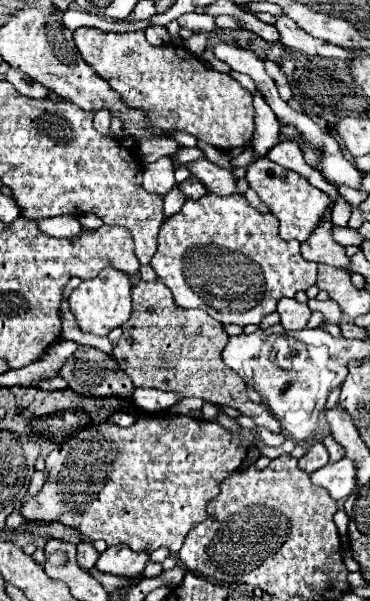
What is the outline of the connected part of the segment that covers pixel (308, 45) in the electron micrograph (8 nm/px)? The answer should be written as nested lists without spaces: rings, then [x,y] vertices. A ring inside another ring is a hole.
[[[282,16],[276,20],[276,28],[282,36],[282,44],[292,48],[292,50],[300,50],[304,54],[316,56],[318,54],[318,46],[322,46],[322,40],[316,40],[312,36],[308,36],[302,28],[296,26],[294,20],[290,20],[288,16]]]

